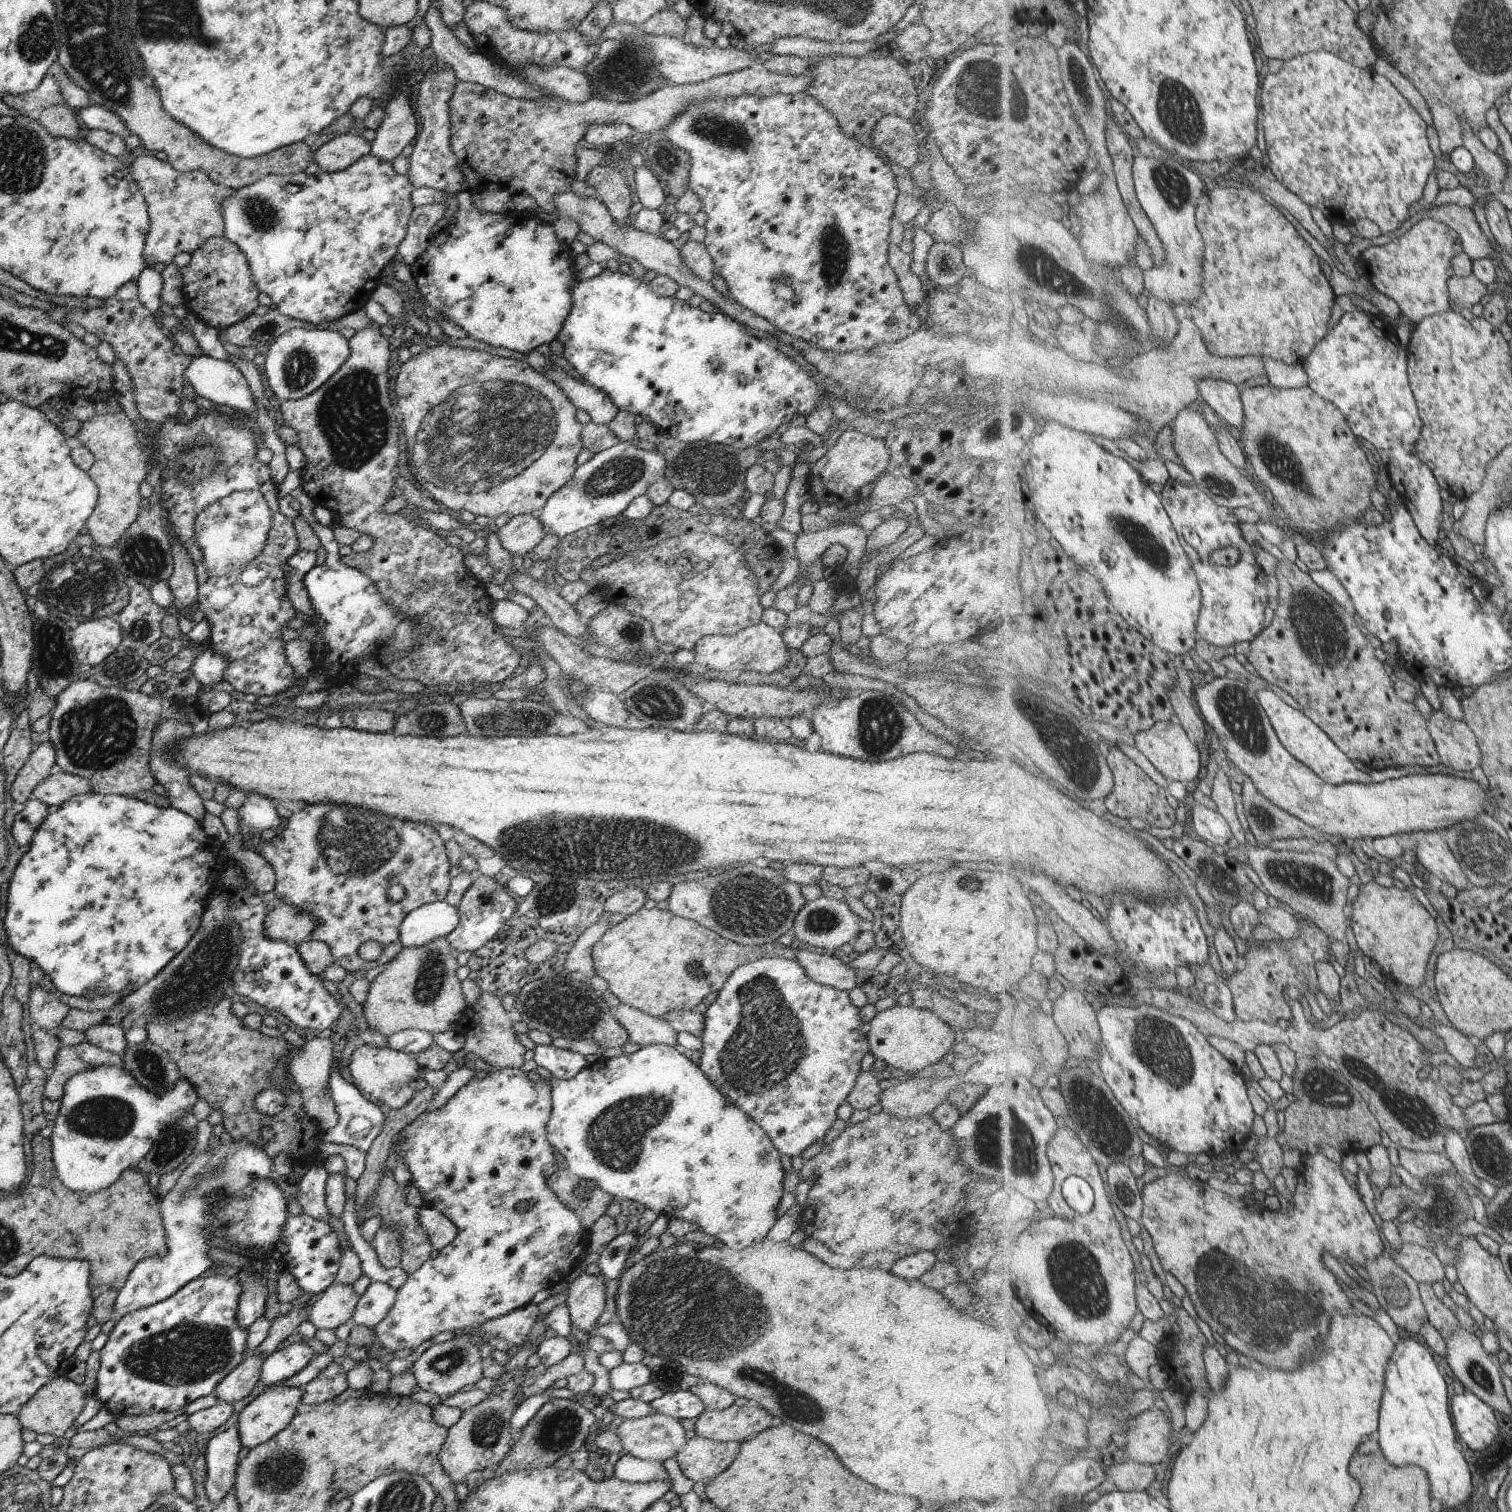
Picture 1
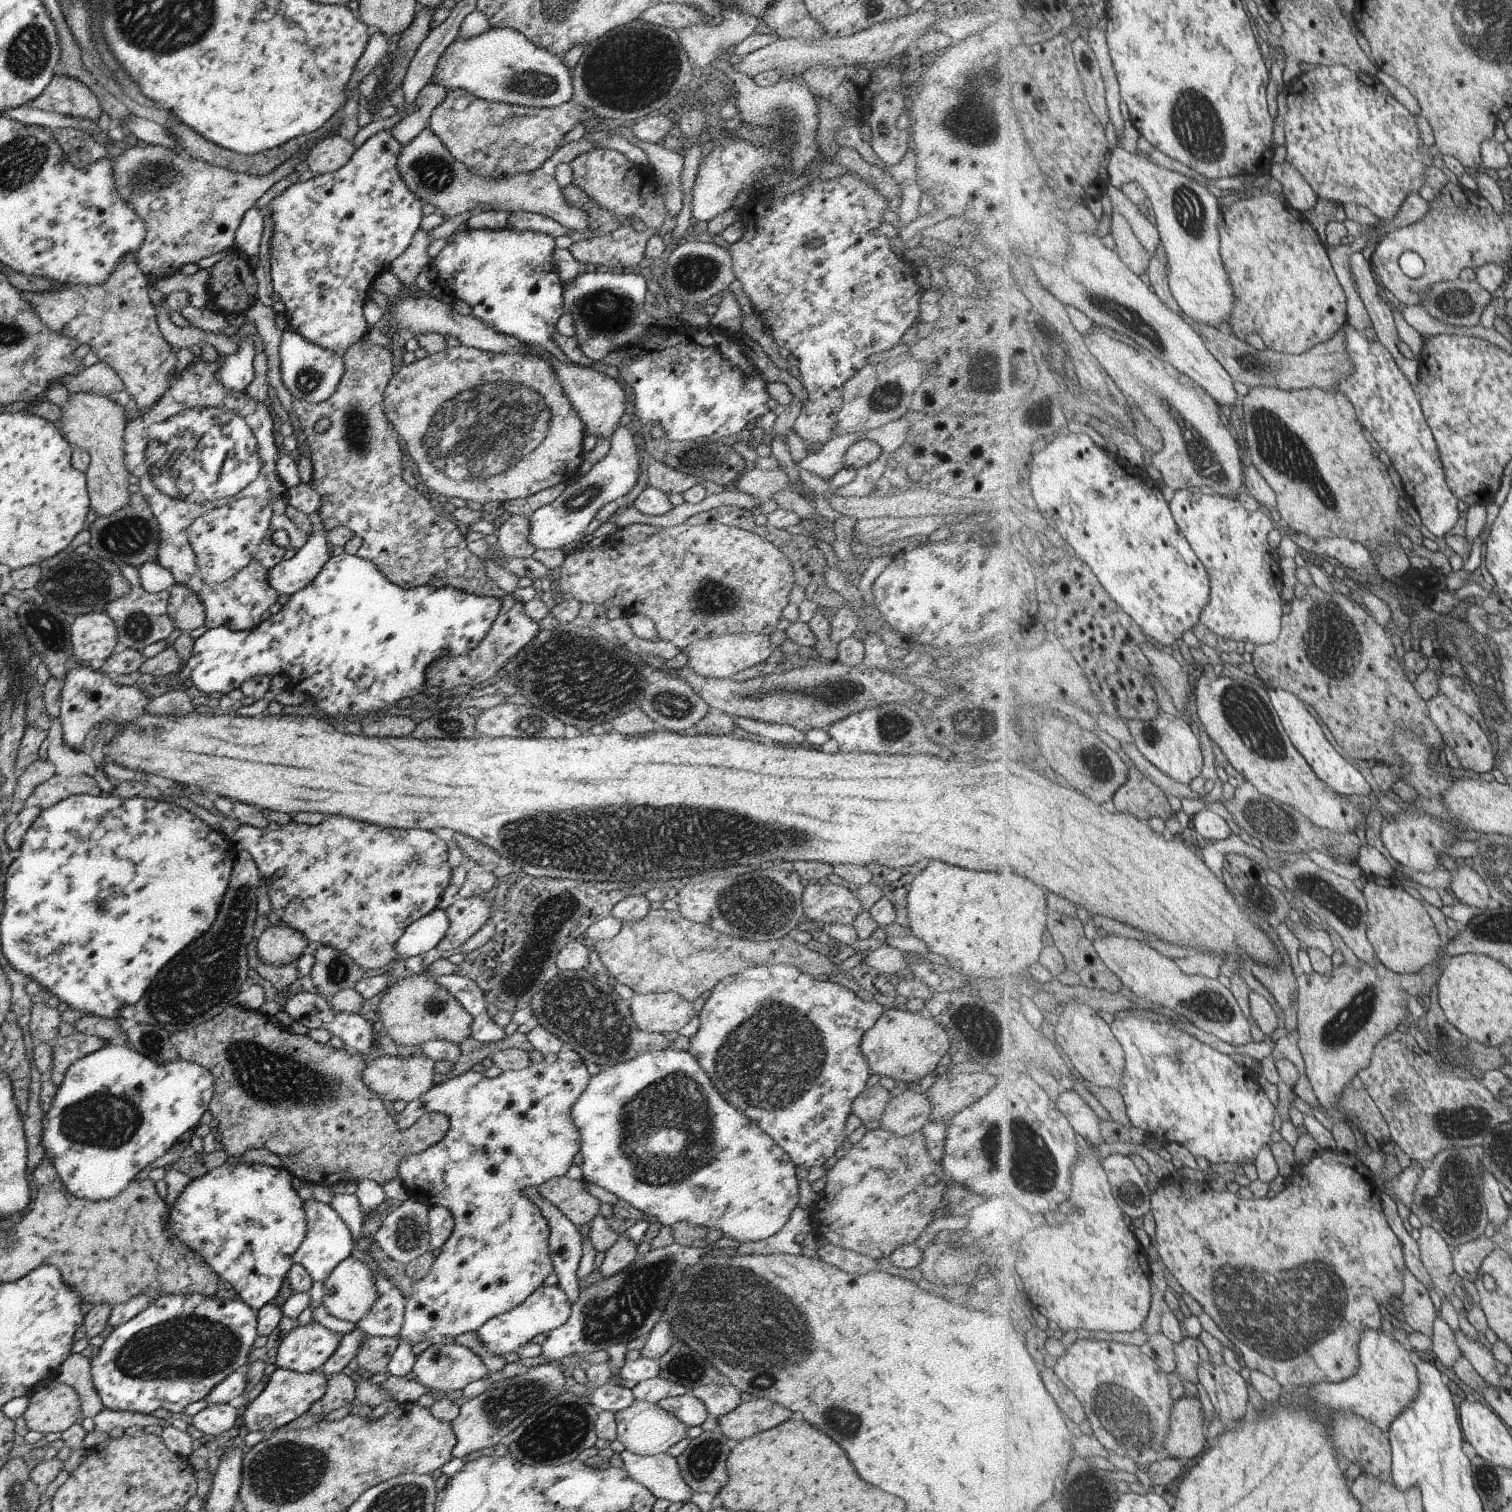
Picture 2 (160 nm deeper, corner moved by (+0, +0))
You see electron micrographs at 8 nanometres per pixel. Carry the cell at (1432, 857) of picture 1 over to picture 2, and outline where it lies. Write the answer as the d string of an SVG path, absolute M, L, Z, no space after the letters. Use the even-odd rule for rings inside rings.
M1468 866L1459 870L1450 870L1451 890L1460 902L1473 906L1481 912L1489 908L1489 888L1485 884L1484 876Z

